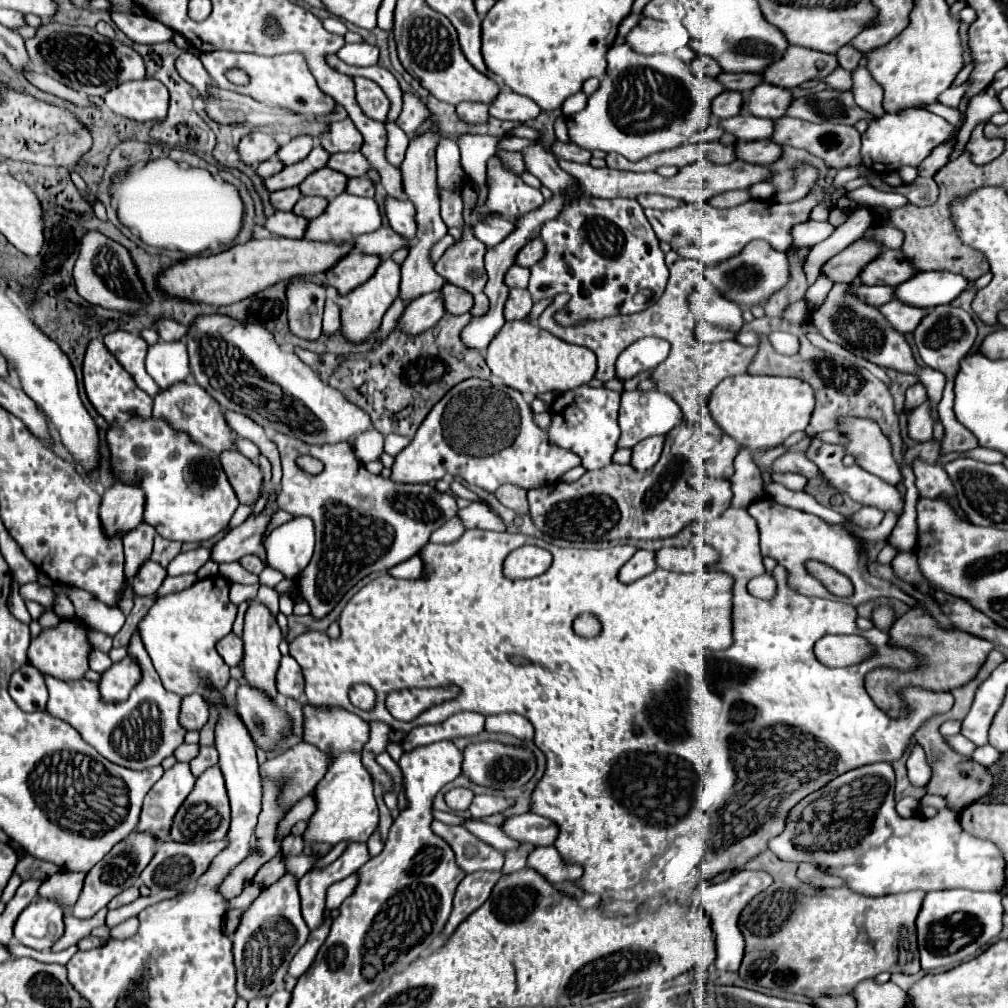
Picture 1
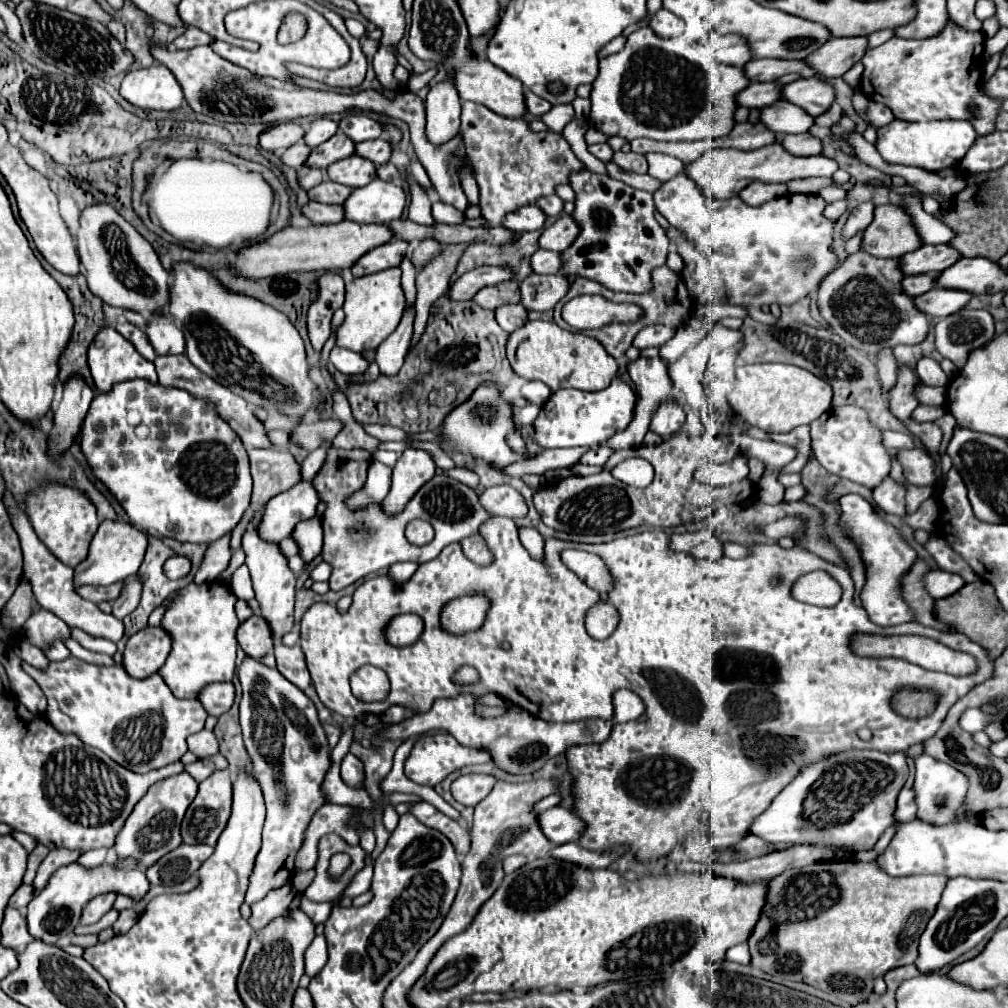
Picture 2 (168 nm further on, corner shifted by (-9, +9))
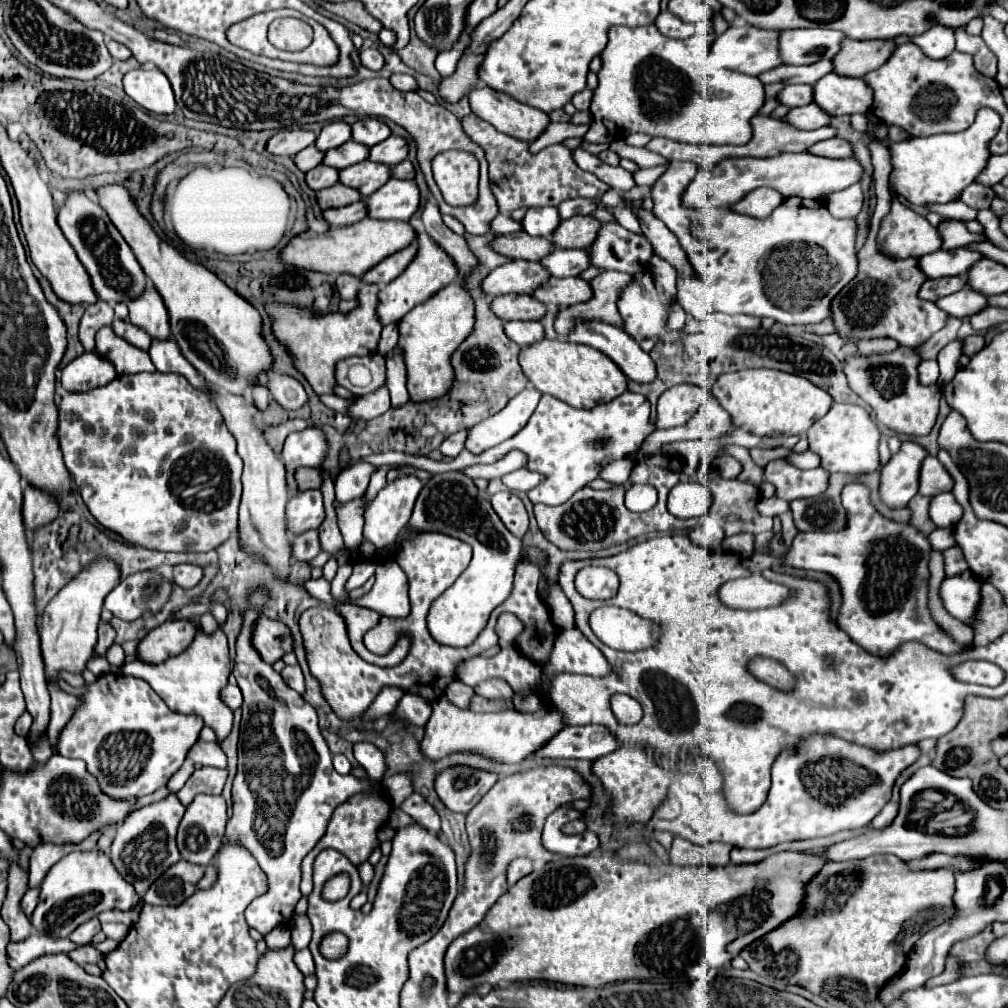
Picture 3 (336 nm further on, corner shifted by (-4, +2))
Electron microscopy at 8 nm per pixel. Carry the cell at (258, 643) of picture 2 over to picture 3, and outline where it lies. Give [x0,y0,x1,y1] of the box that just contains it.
[254,616,294,664]

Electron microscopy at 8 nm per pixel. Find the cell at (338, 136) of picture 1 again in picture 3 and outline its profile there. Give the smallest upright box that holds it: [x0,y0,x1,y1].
[352,118,392,146]

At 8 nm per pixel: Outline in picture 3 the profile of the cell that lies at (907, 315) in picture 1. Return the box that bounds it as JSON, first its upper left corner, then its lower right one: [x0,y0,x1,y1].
[936,290,988,318]

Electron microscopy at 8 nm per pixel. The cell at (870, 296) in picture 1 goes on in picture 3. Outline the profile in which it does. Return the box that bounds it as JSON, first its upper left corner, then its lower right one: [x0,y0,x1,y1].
[920,276,968,300]

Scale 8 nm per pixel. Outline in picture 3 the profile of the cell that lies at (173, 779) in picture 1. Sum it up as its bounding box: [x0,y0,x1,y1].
[110,794,186,896]

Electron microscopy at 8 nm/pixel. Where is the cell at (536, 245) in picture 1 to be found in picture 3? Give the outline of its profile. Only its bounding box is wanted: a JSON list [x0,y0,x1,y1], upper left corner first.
[554,216,602,248]

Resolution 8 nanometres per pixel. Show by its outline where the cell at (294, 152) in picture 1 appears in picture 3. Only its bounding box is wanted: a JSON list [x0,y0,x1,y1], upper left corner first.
[314,120,352,152]

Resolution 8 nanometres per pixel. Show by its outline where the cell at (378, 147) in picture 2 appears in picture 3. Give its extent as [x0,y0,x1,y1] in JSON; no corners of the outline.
[370,136,408,166]

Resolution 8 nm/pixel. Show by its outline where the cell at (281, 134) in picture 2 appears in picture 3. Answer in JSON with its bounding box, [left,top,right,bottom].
[268,130,316,156]

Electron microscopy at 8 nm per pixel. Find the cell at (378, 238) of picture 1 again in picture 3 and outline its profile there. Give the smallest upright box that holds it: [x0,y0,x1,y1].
[492,232,554,260]

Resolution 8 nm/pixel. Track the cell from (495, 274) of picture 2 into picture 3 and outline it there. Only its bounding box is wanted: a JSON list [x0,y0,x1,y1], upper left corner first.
[482,260,550,294]

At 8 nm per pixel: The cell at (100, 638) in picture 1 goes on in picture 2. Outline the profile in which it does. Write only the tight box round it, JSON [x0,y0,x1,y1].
[3,491,123,643]

